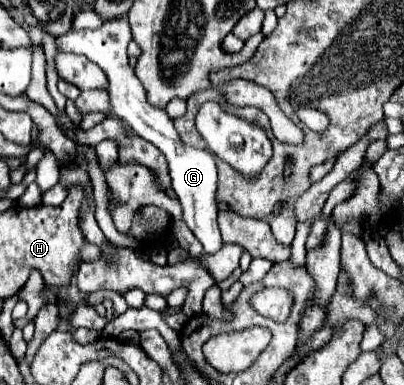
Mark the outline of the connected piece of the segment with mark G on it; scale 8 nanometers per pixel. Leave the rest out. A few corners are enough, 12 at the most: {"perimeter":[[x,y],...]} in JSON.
{"perimeter":[[126,17],[56,37],[110,81],[110,115],[166,155],[182,219],[222,243],[212,153],[182,143],[128,65]]}

